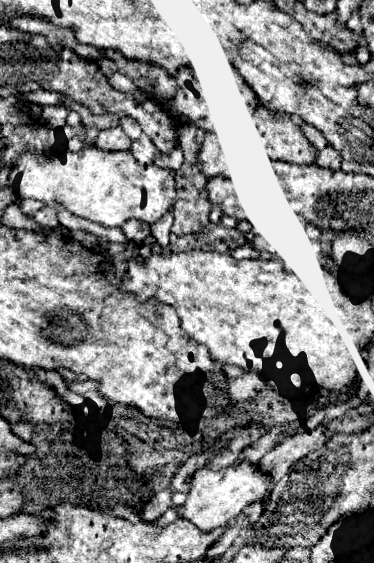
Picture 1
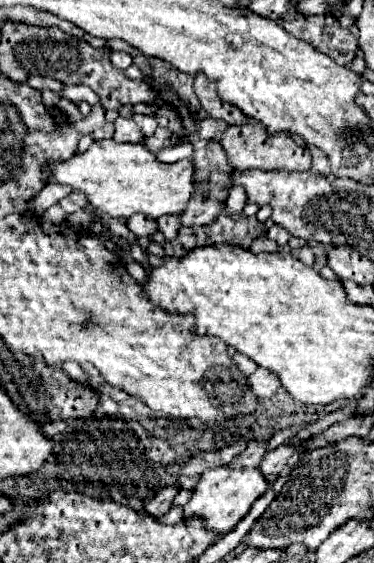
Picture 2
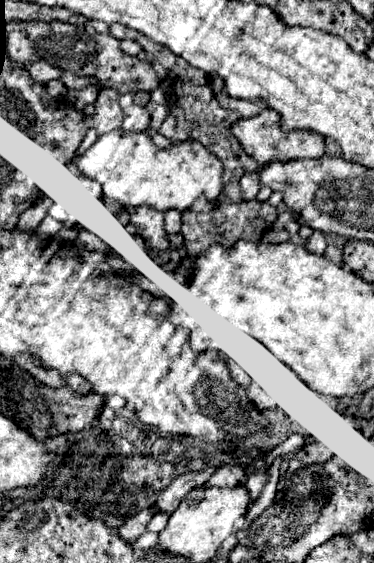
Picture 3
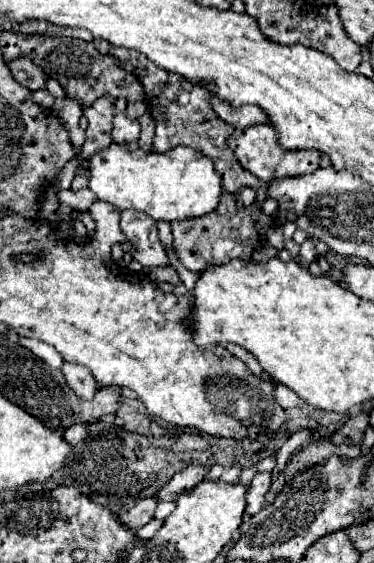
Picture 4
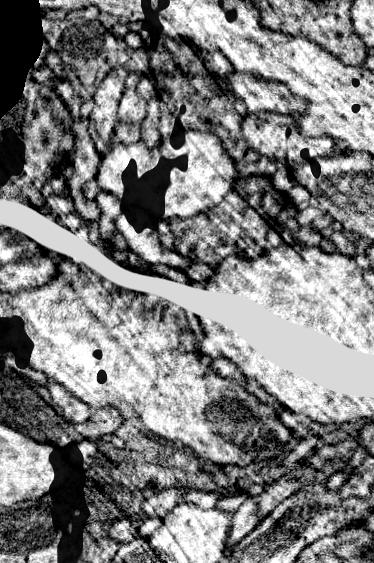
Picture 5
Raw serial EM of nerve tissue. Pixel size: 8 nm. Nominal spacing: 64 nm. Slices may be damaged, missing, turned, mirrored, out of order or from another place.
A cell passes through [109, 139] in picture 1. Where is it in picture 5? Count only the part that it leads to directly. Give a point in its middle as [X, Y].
[130, 109]

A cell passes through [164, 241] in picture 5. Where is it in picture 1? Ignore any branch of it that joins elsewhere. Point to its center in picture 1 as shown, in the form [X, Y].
[161, 231]

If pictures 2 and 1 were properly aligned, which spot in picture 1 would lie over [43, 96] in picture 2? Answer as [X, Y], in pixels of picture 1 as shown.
[25, 107]

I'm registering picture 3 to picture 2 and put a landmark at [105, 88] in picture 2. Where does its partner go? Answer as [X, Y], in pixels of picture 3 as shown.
[115, 75]

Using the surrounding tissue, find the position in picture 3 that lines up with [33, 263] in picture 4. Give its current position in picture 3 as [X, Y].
[22, 277]

